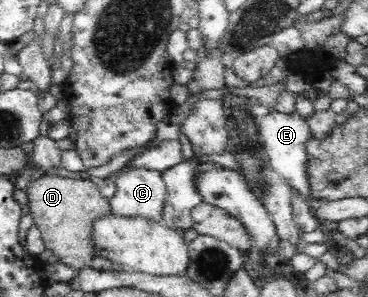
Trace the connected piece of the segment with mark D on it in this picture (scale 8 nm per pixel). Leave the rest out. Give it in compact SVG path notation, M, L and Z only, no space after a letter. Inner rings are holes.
M42 175L31 181L25 189L28 195L29 212L34 224L41 229L44 246L53 251L59 261L75 270L91 266L96 249L93 237L93 222L99 216L111 212L109 199L101 195L97 184L90 179L73 179L58 175Z

